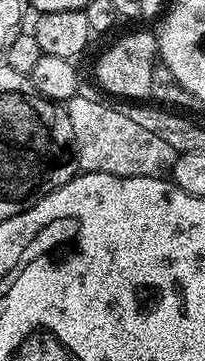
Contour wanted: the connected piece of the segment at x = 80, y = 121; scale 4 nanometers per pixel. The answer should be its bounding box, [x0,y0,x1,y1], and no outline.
[65,95,176,178]

